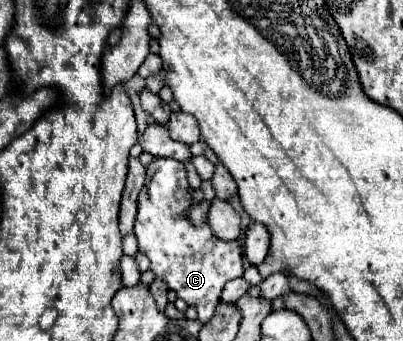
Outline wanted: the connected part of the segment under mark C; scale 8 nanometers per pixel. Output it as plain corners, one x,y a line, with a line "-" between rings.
154,158
150,166
146,168
146,182
138,198
138,216
134,234
138,238
138,250
150,260
150,270
156,278
160,278
170,290
176,292
178,298
182,298
188,306
198,310
198,322
206,324
216,310
220,292
228,280
234,280
242,276
242,242
224,242
216,238
208,224
196,228
188,222
188,208
192,204
190,198
190,186
186,180
186,168
184,164
172,160
172,158

